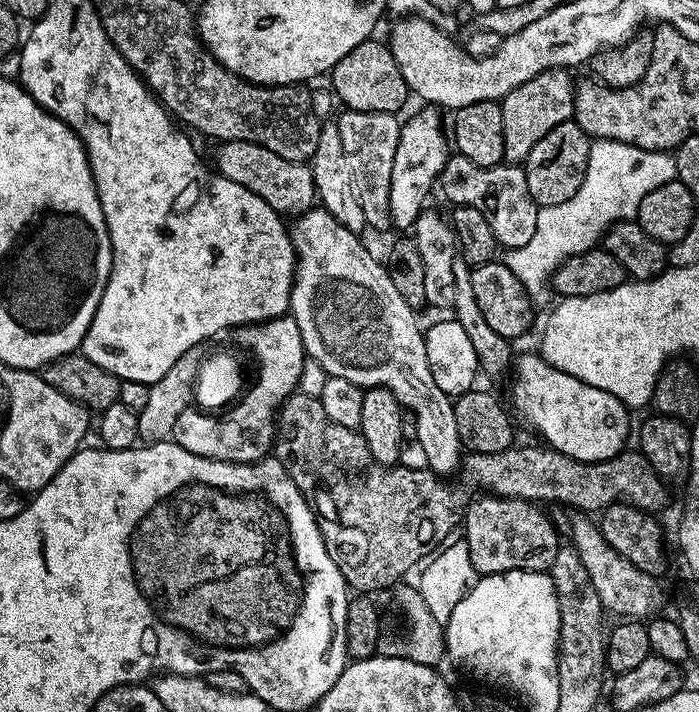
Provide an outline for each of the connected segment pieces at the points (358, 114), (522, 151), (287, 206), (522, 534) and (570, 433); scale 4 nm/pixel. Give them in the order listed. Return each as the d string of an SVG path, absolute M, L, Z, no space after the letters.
M345 109L341 113L336 118L339 137L342 138L350 174L354 174L354 194L358 194L365 225L380 232L389 231L392 228L390 170L394 170L394 155L398 138L401 137L401 119L392 112Z
M551 68L530 82L522 82L510 94L499 101L502 110L502 138L506 138L504 160L517 166L523 165L524 159L562 122L573 119L574 102L576 101L576 84L572 80L573 73L562 68Z
M226 140L219 145L216 152L215 171L222 173L230 182L238 182L238 186L246 186L262 202L281 214L299 214L313 207L317 199L311 167L307 163L290 162L286 158L278 158L274 150L266 150L266 146L258 146L254 142L238 142Z
M484 494L479 497L468 509L462 512L462 528L464 524L464 543L470 550L470 562L480 576L493 576L499 572L510 570L526 570L527 572L542 572L551 569L556 551L562 547L562 540L556 537L556 528L548 521L543 507L537 506L530 500L513 500L503 496Z
M536 352L517 355L512 366L513 374L512 402L517 419L536 429L556 452L576 461L599 464L625 449L631 413L622 400L550 366Z

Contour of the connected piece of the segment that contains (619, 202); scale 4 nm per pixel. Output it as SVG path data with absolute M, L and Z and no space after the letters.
M592 140L586 178L582 178L578 194L566 198L566 202L558 202L558 206L540 208L538 226L534 226L530 242L505 251L502 262L510 271L520 274L523 268L535 266L536 256L565 260L597 247L613 224L635 217L638 206L642 206L642 198L646 198L650 190L658 190L658 186L674 179L676 157L671 151L655 152L617 140Z

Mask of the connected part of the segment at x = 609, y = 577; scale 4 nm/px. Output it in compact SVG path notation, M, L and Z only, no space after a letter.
M579 510L572 515L572 540L571 547L576 549L578 558L582 558L582 566L586 566L586 574L590 574L590 582L594 590L598 590L600 605L605 613L612 612L616 618L624 620L639 620L647 622L663 613L664 592L660 589L661 581L652 576L646 570L636 568L634 562L630 562L625 556L618 554L612 546L606 542L602 528L595 524L591 515Z

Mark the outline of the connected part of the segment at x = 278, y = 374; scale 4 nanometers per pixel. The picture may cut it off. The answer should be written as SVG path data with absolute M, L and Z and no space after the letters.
M277 318L266 320L259 324L246 324L243 328L248 332L260 332L260 340L256 340L256 352L264 360L264 376L260 376L260 384L256 384L256 392L248 396L248 400L231 405L221 416L211 416L208 410L189 410L178 414L178 418L172 427L170 437L172 443L182 446L182 450L190 450L190 454L198 454L202 458L214 458L222 462L234 462L235 464L254 464L257 460L263 460L269 455L274 444L274 417L284 400L297 391L300 375L306 365L306 353L302 334L298 326L291 318Z

